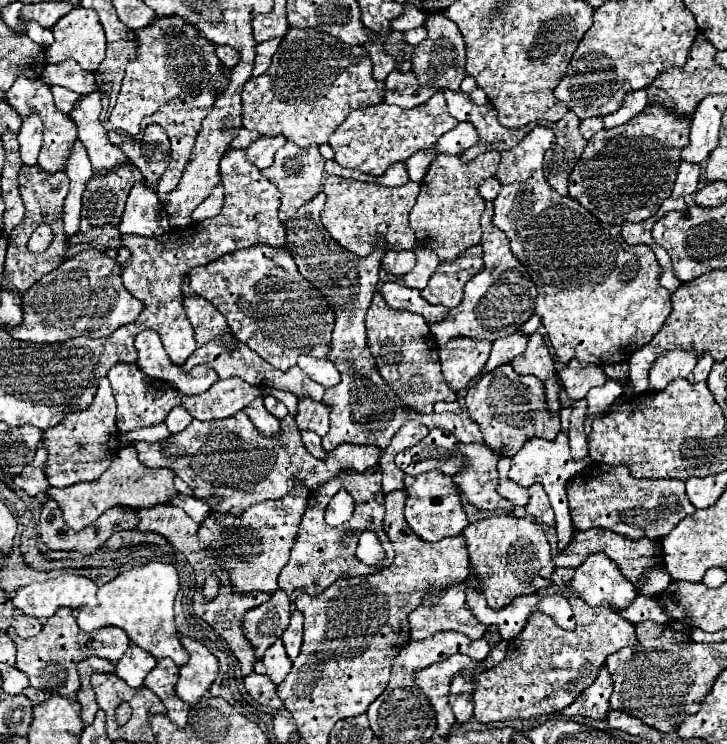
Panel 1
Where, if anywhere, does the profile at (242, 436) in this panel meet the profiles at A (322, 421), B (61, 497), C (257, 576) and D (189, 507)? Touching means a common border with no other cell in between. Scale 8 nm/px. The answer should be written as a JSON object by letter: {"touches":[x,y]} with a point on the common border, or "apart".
{"A":{"touches":[296,424]},"B":{"touches":[148,465]},"C":{"touches":[266,499]},"D":{"touches":[203,501]}}

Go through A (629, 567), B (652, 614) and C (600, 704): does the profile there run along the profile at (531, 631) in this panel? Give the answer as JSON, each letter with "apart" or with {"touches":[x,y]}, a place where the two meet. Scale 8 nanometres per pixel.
{"A":{"touches":[565,567]},"B":{"touches":[622,616]},"C":{"touches":[583,690]}}

